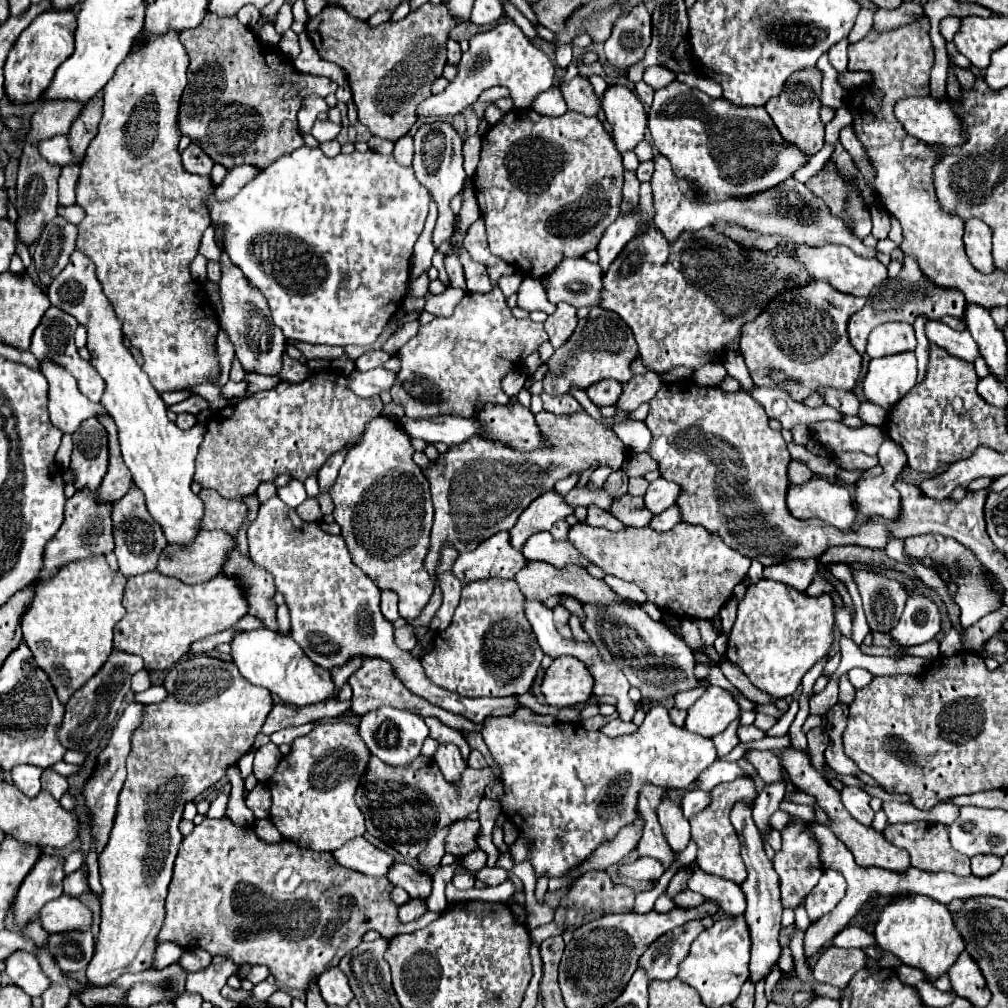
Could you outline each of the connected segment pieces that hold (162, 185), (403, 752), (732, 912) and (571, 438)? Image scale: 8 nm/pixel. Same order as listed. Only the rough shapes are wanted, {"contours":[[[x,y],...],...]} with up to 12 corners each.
{"contours":[[[146,34],[104,88],[76,248],[158,392],[220,376],[188,264],[188,54]],[[410,710],[360,716],[358,734],[386,764],[420,756],[428,726]],[[694,864],[688,888],[718,900],[726,916],[746,910],[738,884],[710,876]],[[586,412],[536,414],[558,448],[472,436],[422,468],[444,540],[470,552],[542,492],[628,452]]]}

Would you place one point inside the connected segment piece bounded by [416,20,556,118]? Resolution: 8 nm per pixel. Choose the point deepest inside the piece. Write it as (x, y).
(502, 56)

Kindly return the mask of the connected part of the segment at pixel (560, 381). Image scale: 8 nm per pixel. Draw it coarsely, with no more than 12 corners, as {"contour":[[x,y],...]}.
{"contour":[[592,308],[544,362],[550,396],[606,378],[636,358],[622,318]]}

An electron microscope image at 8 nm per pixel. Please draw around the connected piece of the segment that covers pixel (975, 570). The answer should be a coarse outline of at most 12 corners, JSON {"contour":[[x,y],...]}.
{"contour":[[940,534],[904,540],[904,554],[958,590],[964,628],[1002,606],[976,556]]}

